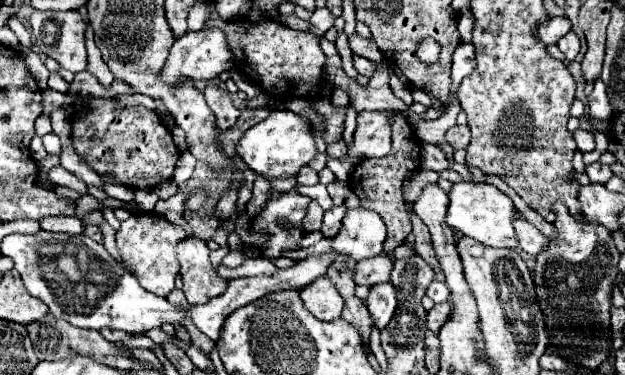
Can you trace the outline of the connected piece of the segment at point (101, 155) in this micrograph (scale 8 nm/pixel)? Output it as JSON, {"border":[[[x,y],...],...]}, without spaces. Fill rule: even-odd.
{"border":[[[103,98],[89,100],[89,108],[73,118],[73,144],[97,174],[111,174],[133,188],[155,188],[173,178],[179,152],[169,128],[153,110],[117,108],[113,100]]]}

